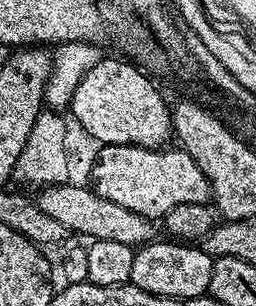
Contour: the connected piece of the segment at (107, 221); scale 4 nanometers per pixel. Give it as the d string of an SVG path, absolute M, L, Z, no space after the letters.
M71 181L54 183L51 187L39 188L35 196L35 203L42 213L54 217L54 221L61 223L67 232L77 231L80 235L88 235L92 239L102 241L119 241L122 245L139 248L145 243L151 243L157 238L157 224L151 219L142 217L114 201L106 201L106 197L98 197L91 186L75 187Z

